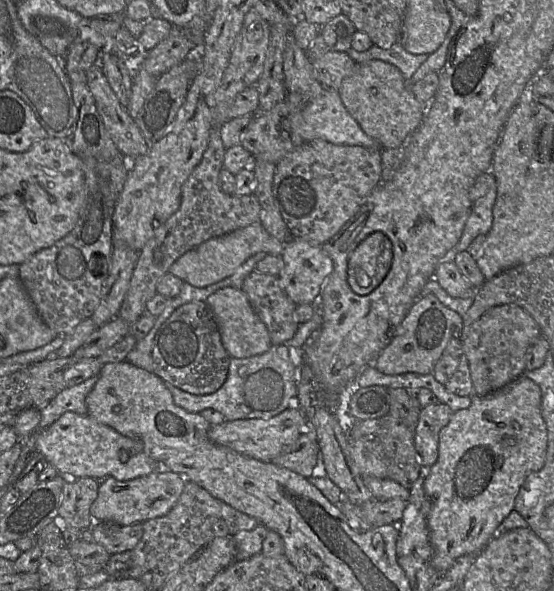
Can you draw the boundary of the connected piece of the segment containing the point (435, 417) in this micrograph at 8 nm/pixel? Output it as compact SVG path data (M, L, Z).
M439 402L421 409L414 436L421 467L434 465L437 461L439 433L449 423L452 414L447 405Z

